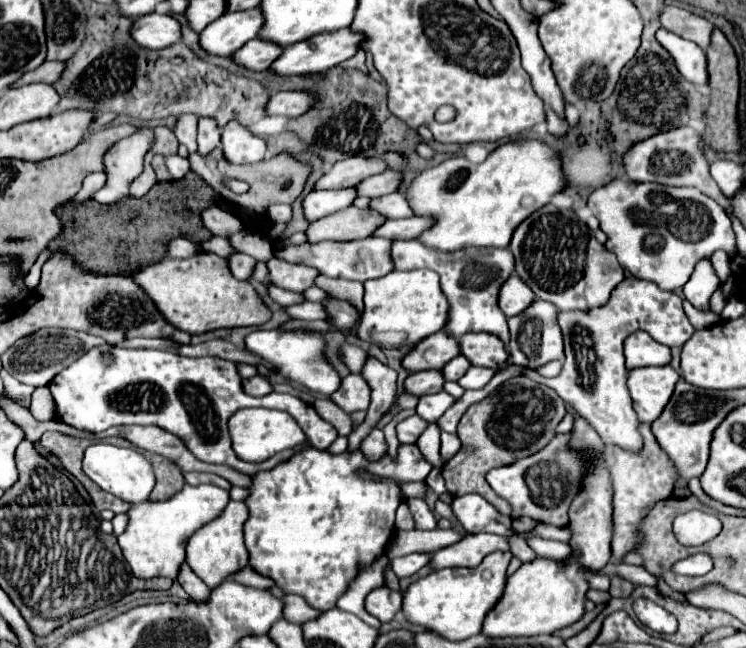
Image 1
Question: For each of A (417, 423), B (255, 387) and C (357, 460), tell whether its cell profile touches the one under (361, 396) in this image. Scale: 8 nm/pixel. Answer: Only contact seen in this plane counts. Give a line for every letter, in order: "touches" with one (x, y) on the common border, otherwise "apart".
A: apart
B: apart
C: apart

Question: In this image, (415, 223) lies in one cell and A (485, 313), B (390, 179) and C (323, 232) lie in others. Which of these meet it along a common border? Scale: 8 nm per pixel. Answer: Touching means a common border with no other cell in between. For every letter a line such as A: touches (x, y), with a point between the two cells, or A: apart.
A: touches (405, 239)
B: apart
C: touches (378, 226)

